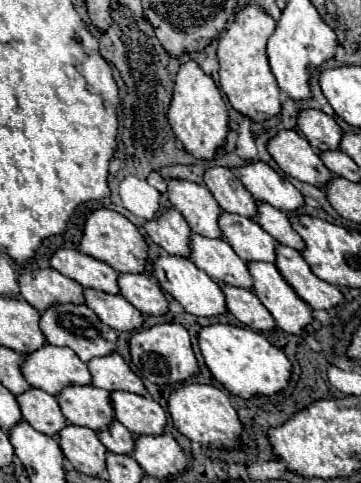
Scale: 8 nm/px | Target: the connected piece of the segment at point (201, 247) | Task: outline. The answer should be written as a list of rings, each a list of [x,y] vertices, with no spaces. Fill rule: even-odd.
[[[192,235],[192,261],[208,277],[222,285],[252,289],[252,275],[248,265],[234,253],[224,239],[208,239]]]

